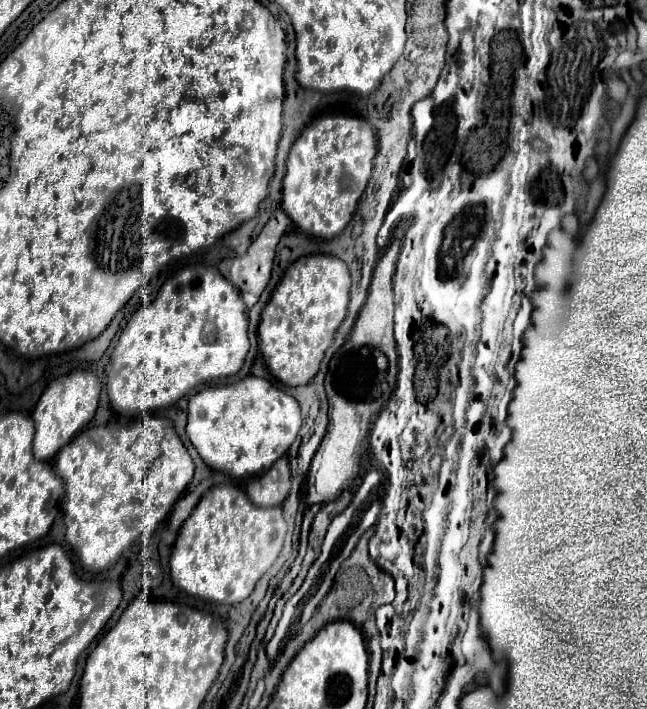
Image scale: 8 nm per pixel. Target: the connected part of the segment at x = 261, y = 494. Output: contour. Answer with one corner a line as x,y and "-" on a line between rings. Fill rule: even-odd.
281,456
265,474
253,478
253,482
247,484
247,496
249,500
253,500
253,504
261,508
281,506
285,496
289,494
289,488
291,488
289,460

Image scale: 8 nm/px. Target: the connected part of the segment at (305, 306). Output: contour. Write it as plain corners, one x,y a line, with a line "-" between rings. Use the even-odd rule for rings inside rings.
327,254
299,258
275,288
259,322
259,350
271,374
287,386
305,386
319,372
325,350
345,320
351,276
343,260

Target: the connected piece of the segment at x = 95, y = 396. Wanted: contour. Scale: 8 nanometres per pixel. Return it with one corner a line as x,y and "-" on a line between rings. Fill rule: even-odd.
73,370
49,382
33,410
35,420
33,456
37,460
53,460
59,448
63,448
79,430
83,430
91,422
99,404
99,392
101,392
99,378
91,370

